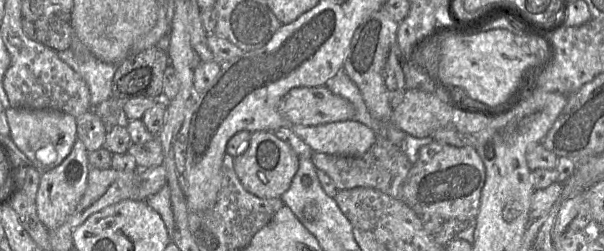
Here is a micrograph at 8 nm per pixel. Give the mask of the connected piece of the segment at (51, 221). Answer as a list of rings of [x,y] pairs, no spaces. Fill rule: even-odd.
[[[77,139],[60,165],[41,174],[35,203],[38,217],[49,231],[58,228],[69,218],[85,193],[90,169],[88,156],[84,143]]]

